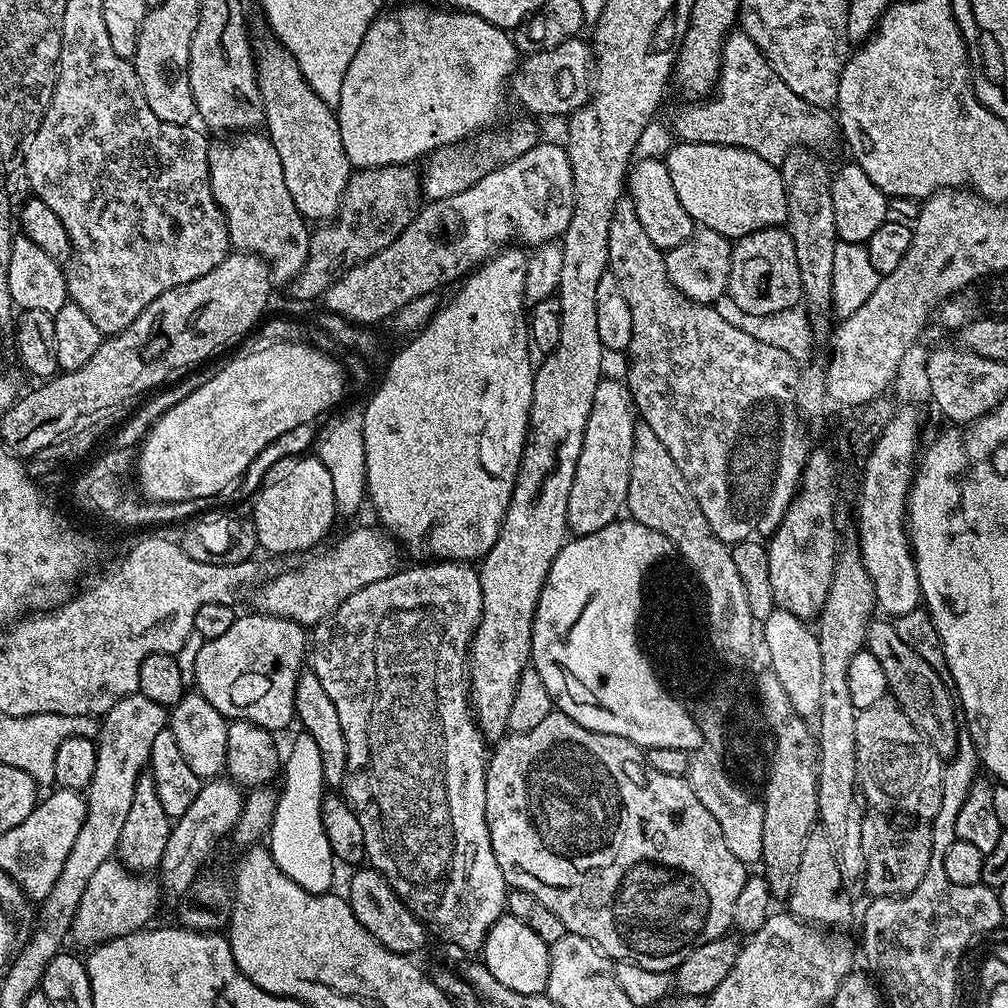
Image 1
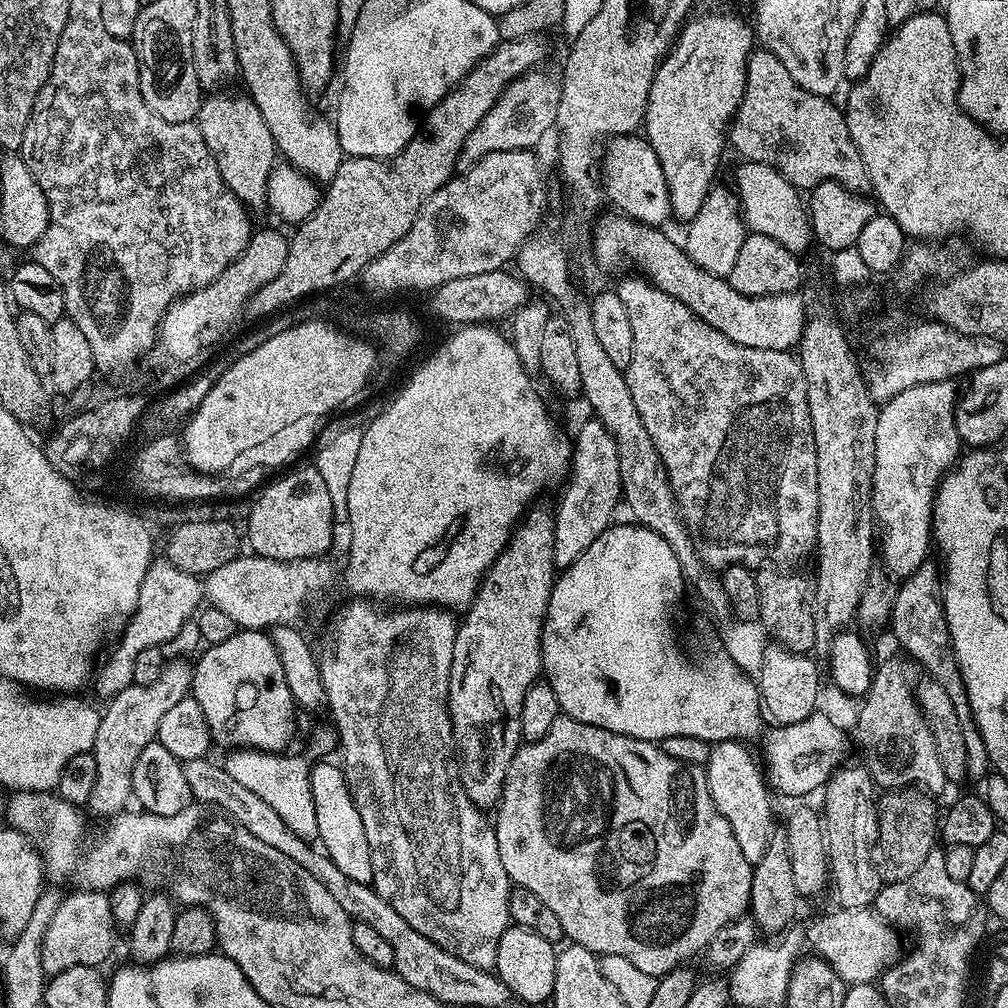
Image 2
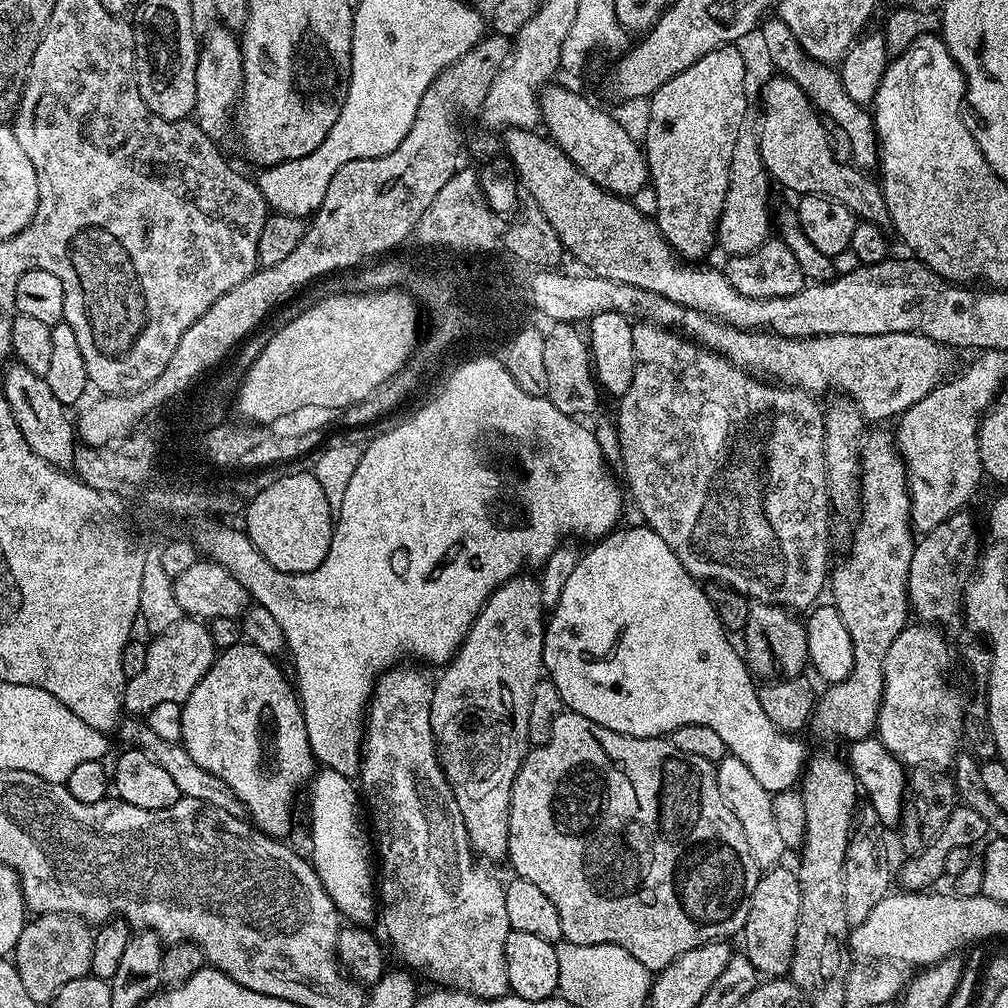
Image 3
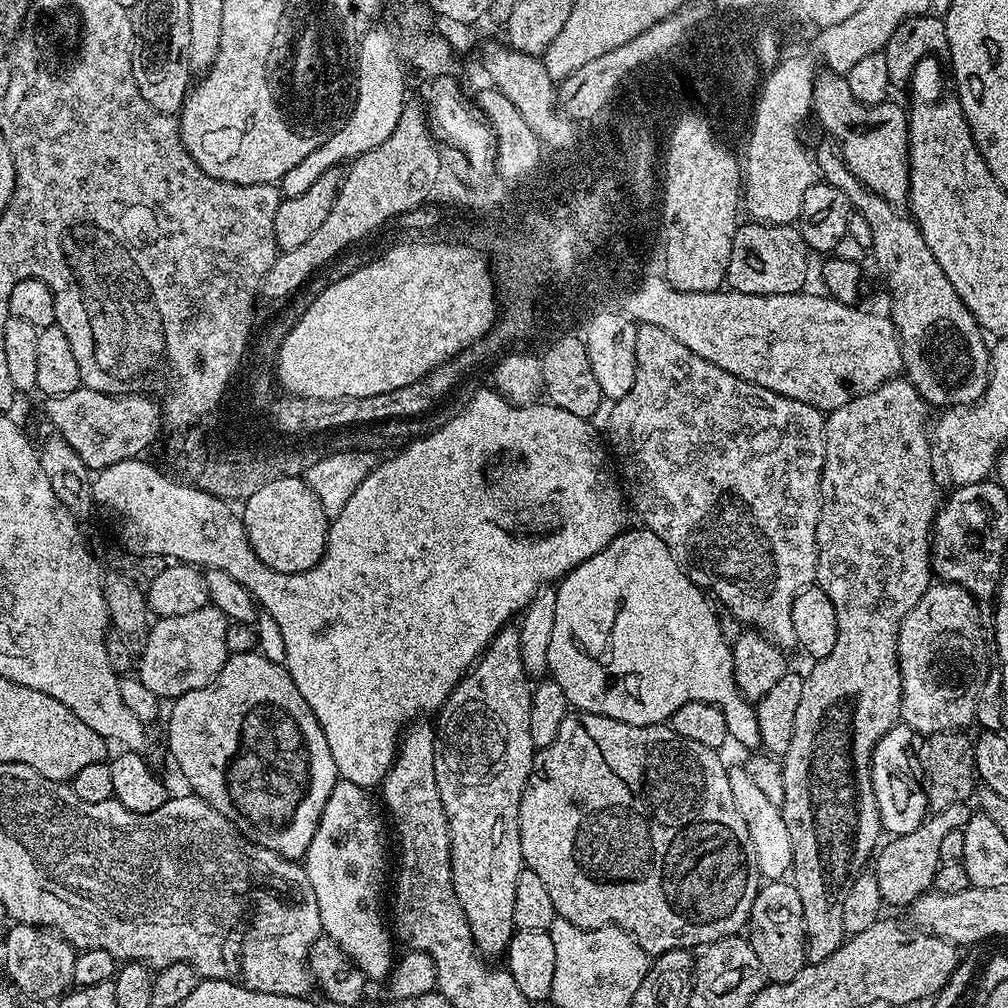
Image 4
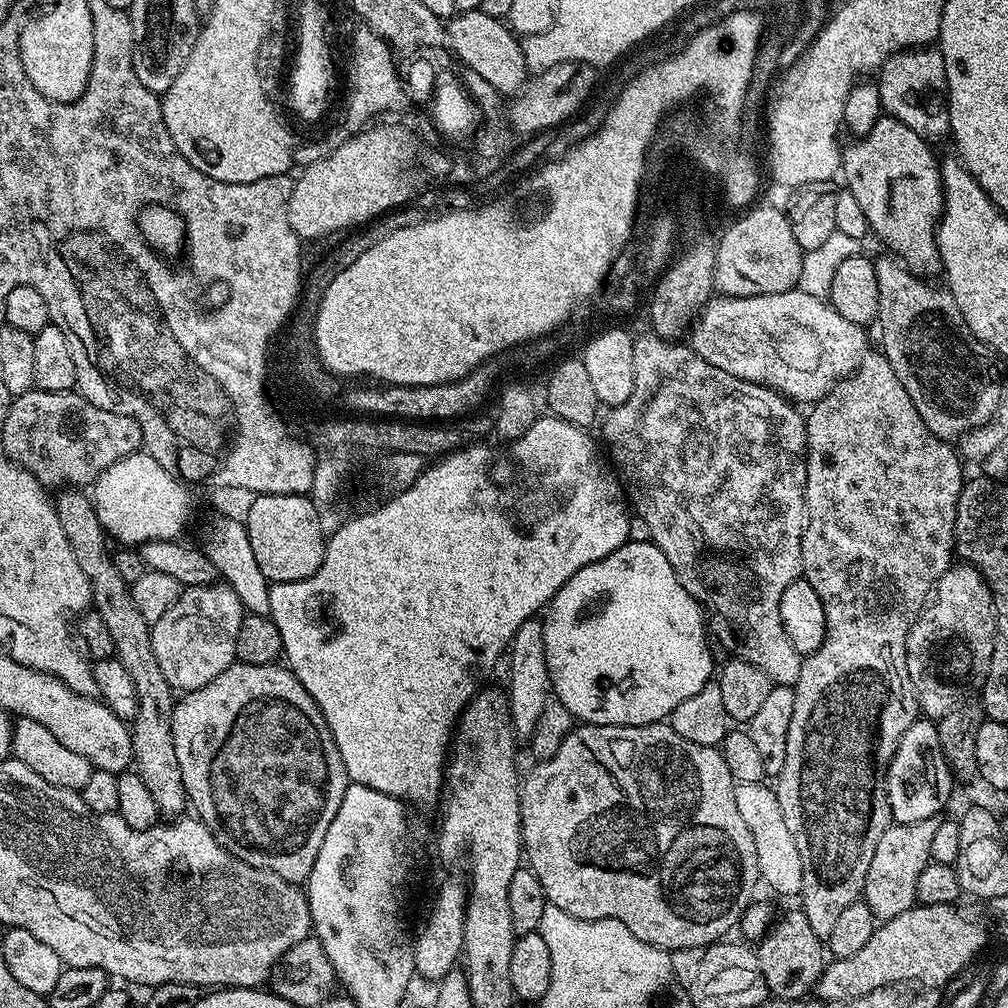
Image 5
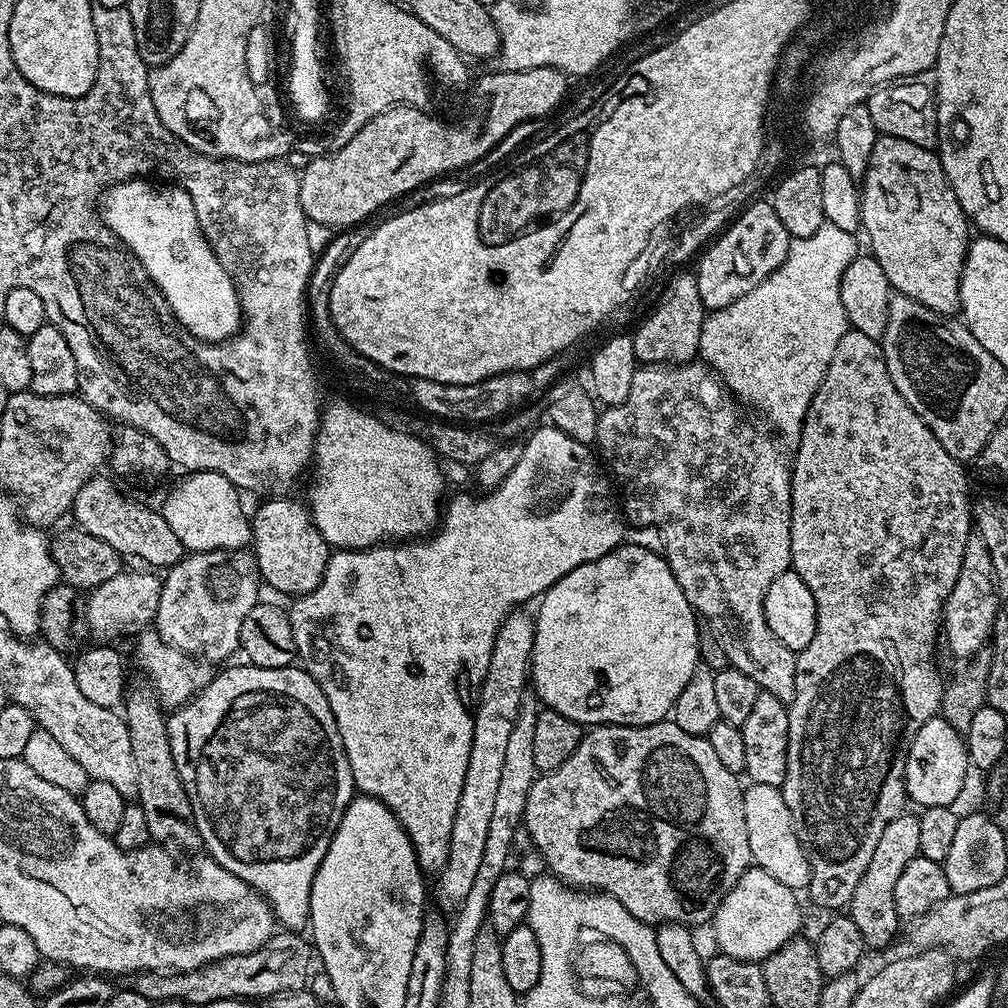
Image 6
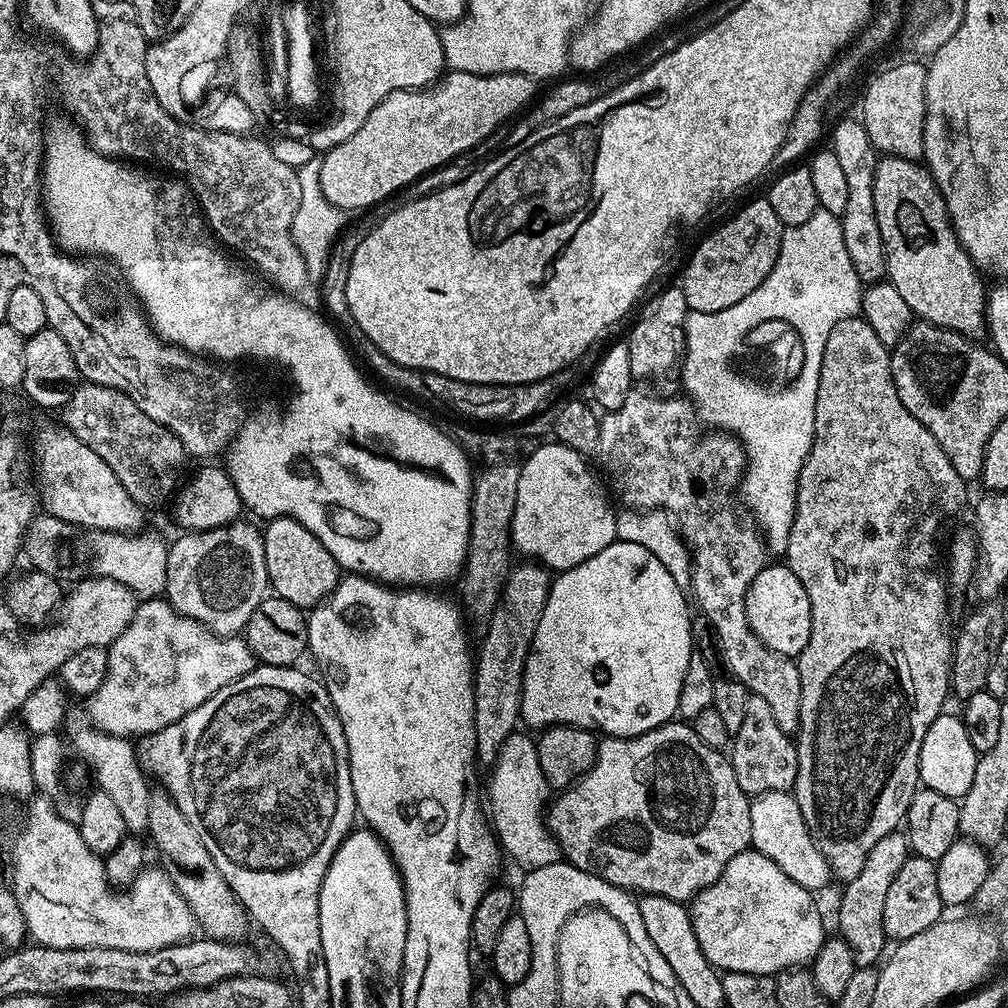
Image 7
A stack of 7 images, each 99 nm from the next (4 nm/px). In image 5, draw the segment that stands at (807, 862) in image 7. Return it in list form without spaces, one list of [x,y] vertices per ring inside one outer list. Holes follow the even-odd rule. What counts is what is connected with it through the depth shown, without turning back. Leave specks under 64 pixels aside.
[[[764,782],[737,784],[734,802],[738,802],[738,810],[746,822],[746,827],[750,829],[750,838],[754,838],[754,850],[758,850],[761,881],[765,885],[768,883],[780,896],[796,898],[802,890],[802,858],[798,854],[794,834],[790,834],[785,820],[782,819],[782,806],[778,806],[776,793],[766,785]]]

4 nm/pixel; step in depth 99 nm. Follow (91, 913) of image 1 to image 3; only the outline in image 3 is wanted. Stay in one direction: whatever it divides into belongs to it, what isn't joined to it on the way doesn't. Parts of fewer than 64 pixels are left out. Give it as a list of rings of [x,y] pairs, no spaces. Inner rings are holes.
[[[46,912],[29,919],[24,925],[22,934],[16,943],[14,963],[18,970],[18,978],[22,978],[22,986],[30,998],[34,998],[37,1006],[51,1005],[52,1000],[66,986],[66,982],[74,982],[74,978],[82,978],[92,971],[94,958],[94,932],[85,921],[75,916],[63,916],[61,912]]]

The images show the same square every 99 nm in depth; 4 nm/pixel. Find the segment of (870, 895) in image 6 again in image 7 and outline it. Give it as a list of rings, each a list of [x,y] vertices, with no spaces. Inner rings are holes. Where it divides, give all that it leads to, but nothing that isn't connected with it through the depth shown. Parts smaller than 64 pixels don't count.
[[[903,831],[886,834],[886,838],[881,838],[874,845],[874,850],[870,850],[862,870],[858,870],[856,877],[843,885],[840,913],[836,916],[840,923],[838,932],[848,943],[850,950],[854,950],[857,968],[871,968],[877,963],[876,959],[879,961],[885,955],[886,937],[882,926],[882,910],[886,907],[886,890],[890,890],[898,870],[902,870],[902,862],[906,862],[909,855],[908,837]]]

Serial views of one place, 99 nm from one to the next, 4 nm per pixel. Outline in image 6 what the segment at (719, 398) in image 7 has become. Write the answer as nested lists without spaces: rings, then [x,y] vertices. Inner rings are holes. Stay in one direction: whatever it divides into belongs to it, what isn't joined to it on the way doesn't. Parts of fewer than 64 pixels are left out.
[[[825,222],[821,228],[814,230],[814,234],[810,234],[810,238],[792,240],[788,245],[788,256],[782,262],[779,270],[767,276],[754,290],[750,290],[750,294],[738,298],[730,306],[709,311],[704,317],[702,334],[700,335],[699,359],[719,375],[720,379],[724,381],[725,388],[732,393],[733,397],[741,405],[747,406],[749,404],[750,407],[757,408],[781,432],[779,435],[785,441],[788,439],[789,442],[792,442],[799,437],[802,426],[804,425],[804,419],[806,418],[806,410],[812,405],[814,394],[818,390],[818,386],[822,382],[826,370],[830,366],[830,358],[834,358],[834,346],[838,346],[838,338],[842,338],[842,334],[850,331],[850,325],[846,318],[846,310],[842,310],[840,279],[842,278],[842,274],[846,274],[846,266],[850,266],[850,262],[858,255],[856,239],[857,237],[853,233],[846,230],[838,230],[838,226]]]

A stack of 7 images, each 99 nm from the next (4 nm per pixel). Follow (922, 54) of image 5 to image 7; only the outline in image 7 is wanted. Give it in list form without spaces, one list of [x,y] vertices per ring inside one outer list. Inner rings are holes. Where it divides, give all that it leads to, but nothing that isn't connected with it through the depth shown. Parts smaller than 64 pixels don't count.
[[[904,60],[901,64],[896,64],[893,68],[888,68],[885,72],[880,72],[868,84],[868,89],[864,92],[864,116],[862,122],[866,126],[866,134],[870,134],[870,142],[876,148],[877,153],[885,156],[905,156],[907,160],[919,161],[924,155],[924,123],[926,122],[926,74],[927,67],[916,60]]]

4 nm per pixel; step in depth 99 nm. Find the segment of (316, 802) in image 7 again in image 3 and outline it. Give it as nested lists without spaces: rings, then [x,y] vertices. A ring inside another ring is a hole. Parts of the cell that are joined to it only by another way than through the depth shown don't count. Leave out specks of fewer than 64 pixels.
[[[247,642],[223,649],[180,709],[182,734],[179,743],[202,770],[210,770],[214,778],[226,782],[228,789],[244,803],[245,813],[255,827],[267,836],[284,838],[292,828],[296,795],[304,783],[307,785],[313,779],[318,765],[306,738],[304,711],[300,709],[297,693],[276,663],[273,657]]]

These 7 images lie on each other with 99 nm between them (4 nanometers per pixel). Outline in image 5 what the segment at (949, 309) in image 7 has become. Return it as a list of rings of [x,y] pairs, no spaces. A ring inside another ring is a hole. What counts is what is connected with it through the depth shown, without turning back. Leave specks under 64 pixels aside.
[[[887,114],[879,120],[865,136],[853,139],[853,144],[842,152],[842,177],[846,190],[854,194],[862,214],[866,214],[871,235],[888,244],[887,251],[903,262],[916,276],[932,278],[941,271],[940,248],[936,244],[936,229],[940,215],[944,213],[944,180],[940,177],[940,164],[932,153],[933,145],[923,140],[910,126],[898,122],[898,118]]]

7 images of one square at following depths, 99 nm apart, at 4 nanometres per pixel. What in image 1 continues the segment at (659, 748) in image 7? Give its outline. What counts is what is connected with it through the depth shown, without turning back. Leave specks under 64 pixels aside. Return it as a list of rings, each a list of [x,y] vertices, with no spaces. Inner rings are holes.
[[[554,710],[534,730],[525,732],[508,732],[502,739],[495,741],[493,750],[486,760],[484,781],[486,782],[486,826],[490,830],[490,846],[494,848],[494,858],[498,858],[498,870],[502,870],[502,878],[509,889],[526,890],[526,894],[534,894],[538,902],[546,905],[552,913],[562,918],[565,932],[573,932],[590,943],[595,944],[609,960],[625,964],[637,964],[642,970],[671,973],[698,946],[711,940],[718,940],[733,927],[738,906],[738,894],[747,882],[750,872],[734,854],[730,854],[730,846],[726,846],[726,838],[722,838],[722,826],[698,802],[698,794],[690,786],[684,776],[662,774],[662,770],[654,770],[646,759],[645,749],[626,738],[618,738],[614,734],[602,734],[594,730],[586,730],[586,726],[578,726],[566,714]]]

